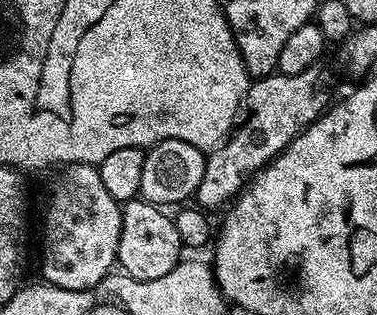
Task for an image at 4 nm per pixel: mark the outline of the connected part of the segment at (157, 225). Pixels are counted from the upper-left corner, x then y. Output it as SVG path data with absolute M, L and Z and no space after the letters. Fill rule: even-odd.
M141 199L128 201L122 205L117 264L120 269L122 265L121 272L125 276L137 281L160 279L178 266L183 253L184 246L180 235L176 235L173 216L165 208Z

